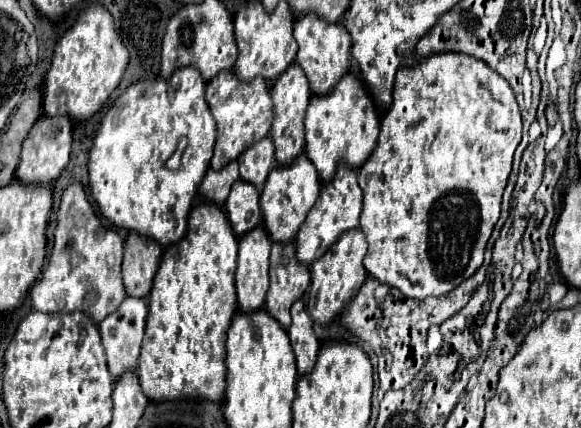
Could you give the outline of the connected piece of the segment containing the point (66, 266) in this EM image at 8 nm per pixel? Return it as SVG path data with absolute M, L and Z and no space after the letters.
M71 183L61 193L61 207L59 207L59 223L55 229L55 245L49 257L49 263L41 275L41 279L31 289L31 301L33 309L43 313L73 313L73 311L85 311L93 317L95 323L103 321L121 301L127 297L123 279L121 279L121 257L123 257L123 239L121 235L109 227L103 225L101 219L95 215L91 203L87 201L87 195L81 187L81 183Z

